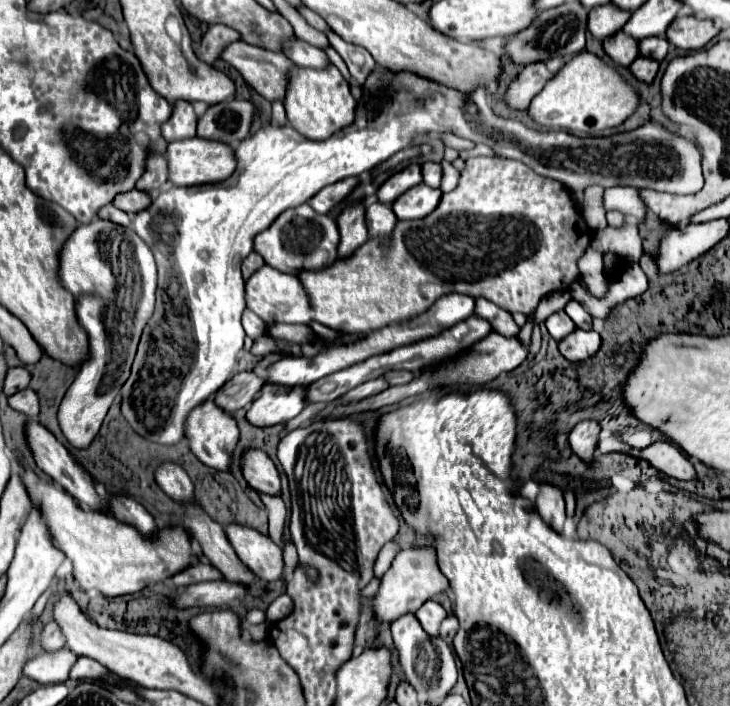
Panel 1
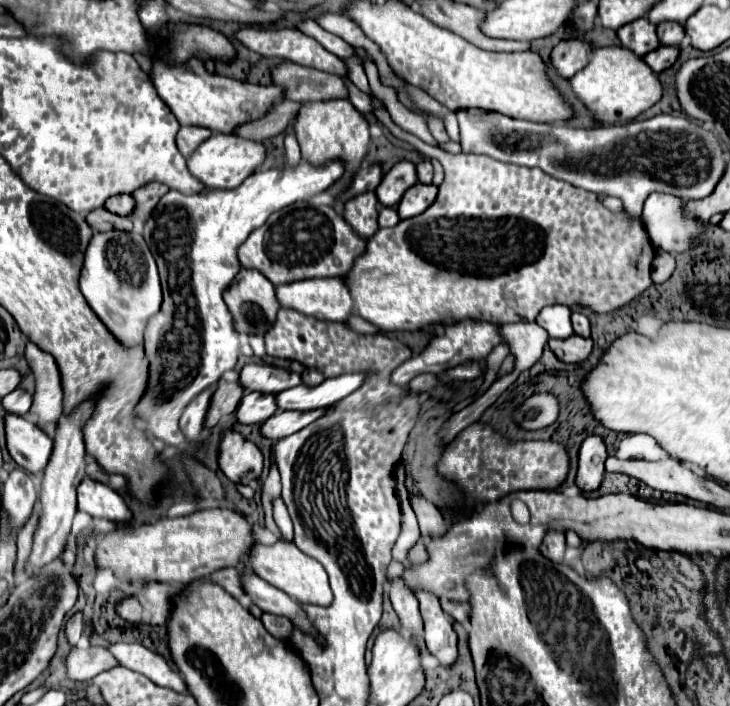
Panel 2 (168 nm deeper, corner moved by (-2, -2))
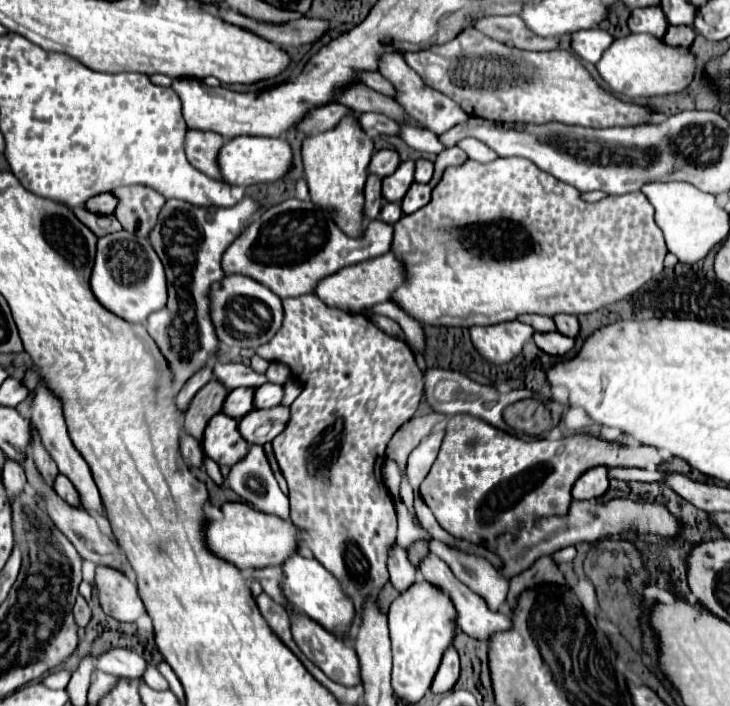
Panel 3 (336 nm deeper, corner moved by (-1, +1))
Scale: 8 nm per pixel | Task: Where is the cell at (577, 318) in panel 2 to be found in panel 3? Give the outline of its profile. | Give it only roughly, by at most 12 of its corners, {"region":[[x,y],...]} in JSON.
{"region":[[555,314],[557,332],[575,338],[579,334],[577,316]]}

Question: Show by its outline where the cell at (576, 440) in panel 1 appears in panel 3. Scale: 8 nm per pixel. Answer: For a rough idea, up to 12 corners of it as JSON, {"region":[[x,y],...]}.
{"region":[[605,468],[585,472],[573,486],[575,500],[595,500],[609,488]]}

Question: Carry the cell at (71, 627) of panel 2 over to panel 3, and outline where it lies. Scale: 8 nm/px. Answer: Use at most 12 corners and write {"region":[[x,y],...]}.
{"region":[[77,596],[73,614],[77,626],[85,628],[91,620],[91,608],[83,596]]}

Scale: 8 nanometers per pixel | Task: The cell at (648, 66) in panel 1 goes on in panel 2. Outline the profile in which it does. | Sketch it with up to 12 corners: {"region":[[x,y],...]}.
{"region":[[658,47],[644,57],[654,73],[676,61],[678,49]]}

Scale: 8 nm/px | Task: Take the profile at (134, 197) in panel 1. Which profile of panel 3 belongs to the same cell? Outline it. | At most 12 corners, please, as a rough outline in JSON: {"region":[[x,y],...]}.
{"region":[[97,194],[85,202],[93,214],[113,214],[117,200],[113,194]]}

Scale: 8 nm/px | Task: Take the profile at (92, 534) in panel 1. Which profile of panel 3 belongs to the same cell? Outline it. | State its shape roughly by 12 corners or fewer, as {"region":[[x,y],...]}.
{"region":[[223,504],[207,524],[215,556],[243,572],[297,554],[291,520]]}

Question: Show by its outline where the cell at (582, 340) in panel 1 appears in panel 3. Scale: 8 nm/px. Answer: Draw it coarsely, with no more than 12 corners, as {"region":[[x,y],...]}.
{"region":[[535,332],[533,340],[543,352],[563,356],[573,338],[559,332]]}

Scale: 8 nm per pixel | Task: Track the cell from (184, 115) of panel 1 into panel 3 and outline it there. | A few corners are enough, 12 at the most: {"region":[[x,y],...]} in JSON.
{"region":[[187,130],[187,160],[209,178],[223,180],[217,164],[225,138]]}

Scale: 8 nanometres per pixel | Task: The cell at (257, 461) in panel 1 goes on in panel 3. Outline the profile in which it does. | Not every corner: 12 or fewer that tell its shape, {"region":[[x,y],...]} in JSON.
{"region":[[215,414],[203,432],[203,450],[219,466],[247,454],[237,422]]}

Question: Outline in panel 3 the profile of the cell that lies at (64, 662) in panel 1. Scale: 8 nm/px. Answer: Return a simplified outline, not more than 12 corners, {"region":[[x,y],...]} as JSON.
{"region":[[127,648],[97,658],[97,668],[123,678],[143,678],[145,658]]}

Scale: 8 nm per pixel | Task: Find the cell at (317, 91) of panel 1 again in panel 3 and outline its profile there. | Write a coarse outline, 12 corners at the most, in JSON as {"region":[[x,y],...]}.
{"region":[[351,116],[303,142],[311,200],[365,230],[373,142]]}

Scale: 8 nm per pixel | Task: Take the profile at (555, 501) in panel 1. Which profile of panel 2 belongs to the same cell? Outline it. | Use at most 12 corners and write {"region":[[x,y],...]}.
{"region":[[548,529],[540,545],[544,557],[562,561],[564,533]]}

